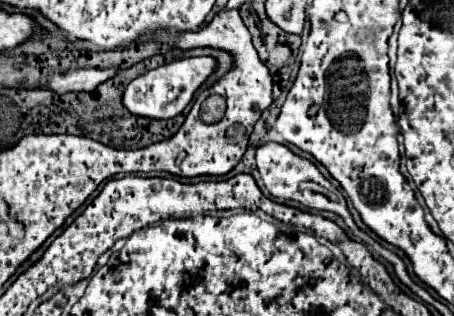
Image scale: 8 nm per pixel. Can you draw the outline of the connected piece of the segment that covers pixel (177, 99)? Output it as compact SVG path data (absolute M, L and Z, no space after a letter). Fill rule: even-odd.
M194 56L194 58L182 58L174 60L170 64L158 66L138 78L134 78L124 94L122 94L122 106L130 110L130 114L144 116L144 118L154 118L154 120L168 120L178 116L192 100L194 92L200 88L200 84L214 72L216 60L210 56Z

